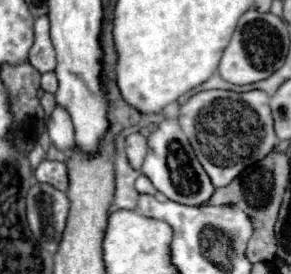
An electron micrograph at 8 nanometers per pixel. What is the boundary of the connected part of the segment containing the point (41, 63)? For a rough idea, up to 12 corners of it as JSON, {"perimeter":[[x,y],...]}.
{"perimeter":[[48,16],[34,22],[28,62],[40,72],[56,68]]}

